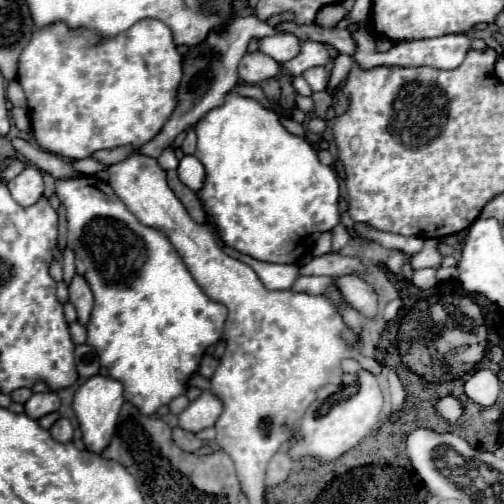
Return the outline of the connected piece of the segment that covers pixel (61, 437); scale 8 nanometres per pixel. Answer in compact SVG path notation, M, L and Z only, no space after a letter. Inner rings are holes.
M60 418L60 420L56 420L54 426L50 428L50 434L52 434L54 440L58 440L58 442L72 442L72 434L74 434L74 430L72 430L70 420L68 420L68 418Z

